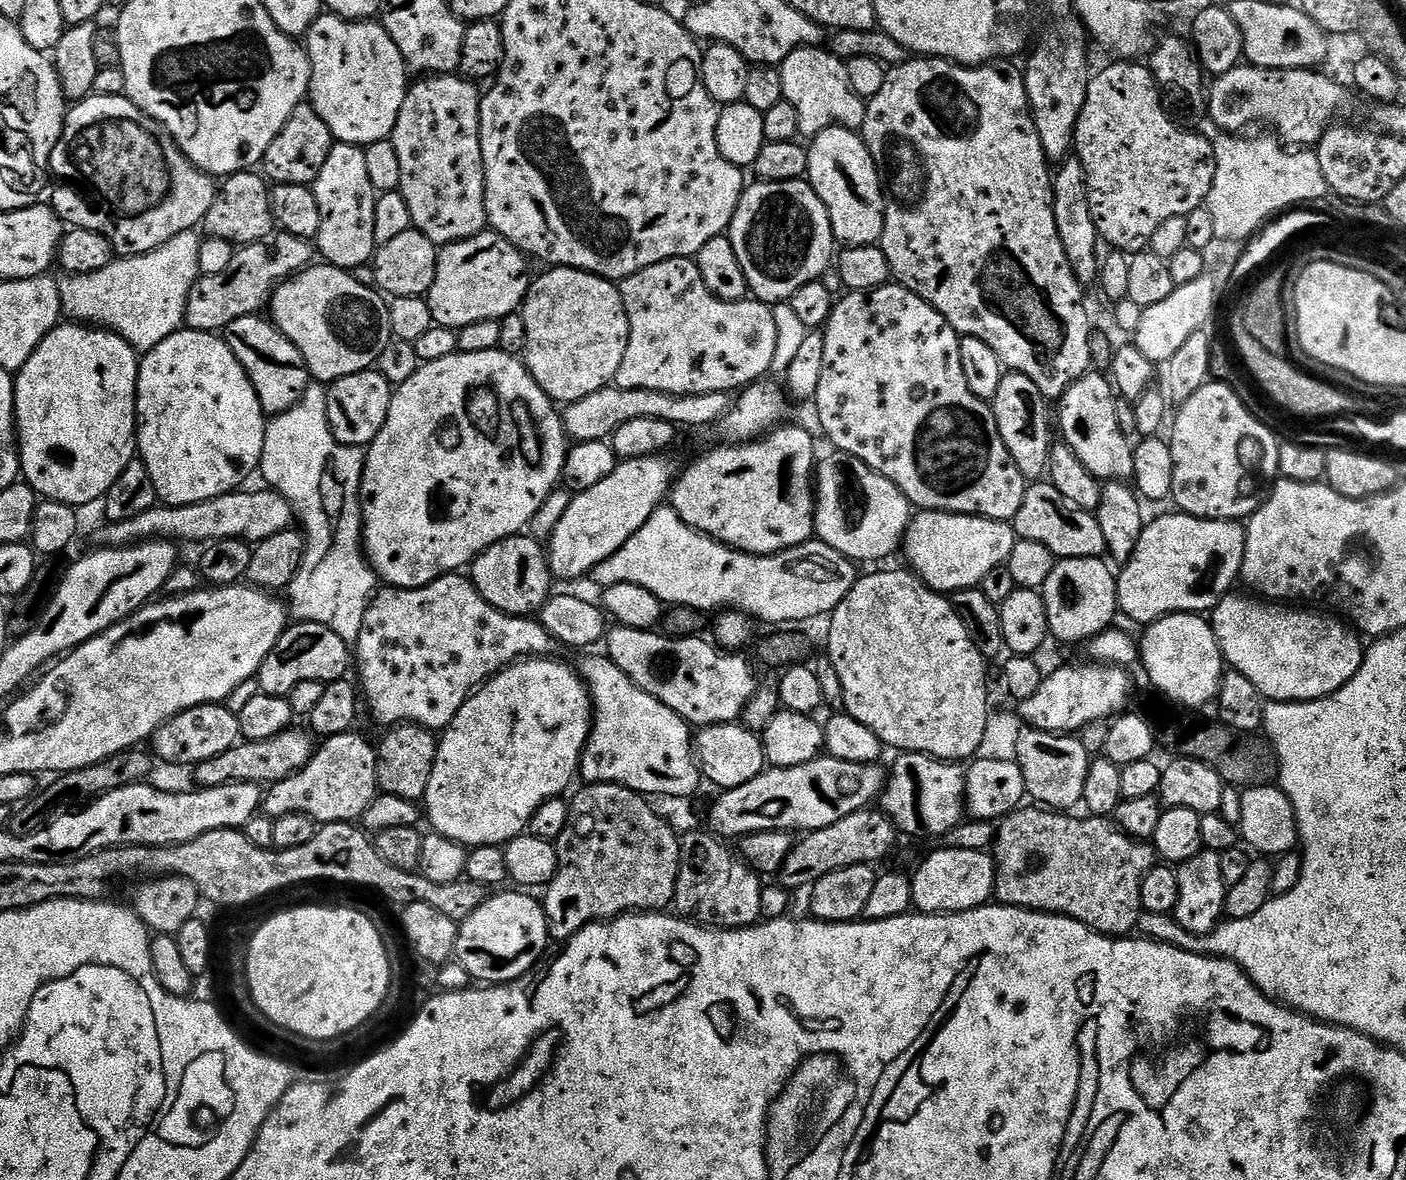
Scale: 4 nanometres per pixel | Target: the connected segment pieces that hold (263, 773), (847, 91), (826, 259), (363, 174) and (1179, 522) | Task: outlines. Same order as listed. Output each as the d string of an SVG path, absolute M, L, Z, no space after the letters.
M293 726L274 738L265 740L244 740L235 744L226 754L218 754L218 758L210 758L206 762L195 765L196 784L202 788L213 788L234 782L250 782L261 786L277 784L296 772L301 772L312 760L314 743L313 733L303 732L299 726Z
M824 46L795 48L778 69L782 78L783 99L789 100L798 110L801 129L843 126L856 130L863 125L865 97L857 94L850 84L847 63L843 59L840 61L834 53L827 52Z
M807 179L755 183L745 187L738 202L730 229L732 245L748 276L749 289L761 301L791 301L808 283L819 281L833 263L832 247L838 241L832 235L832 219Z
M333 143L326 166L314 177L314 191L323 214L318 252L336 268L357 270L363 264L371 265L378 247L374 234L378 193L366 166L366 156L361 145Z
M1172 510L1169 516L1149 519L1142 530L1142 538L1129 560L1123 561L1116 578L1116 601L1124 612L1140 626L1153 624L1172 612L1211 613L1220 599L1233 591L1232 583L1241 579L1240 567L1244 561L1247 531L1243 523L1234 520L1203 520L1200 516L1188 516Z

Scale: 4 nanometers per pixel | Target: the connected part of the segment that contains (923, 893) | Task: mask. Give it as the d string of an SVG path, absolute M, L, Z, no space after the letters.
M941 846L937 852L932 852L920 864L917 872L911 873L912 889L914 890L914 908L920 914L947 914L950 912L965 912L975 908L983 908L993 899L996 890L996 857L991 851L962 850Z

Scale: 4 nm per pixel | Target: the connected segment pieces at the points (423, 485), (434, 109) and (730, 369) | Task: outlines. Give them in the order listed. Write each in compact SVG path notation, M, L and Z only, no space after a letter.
M495 348L494 350L482 350L481 352L455 352L450 358L438 358L438 362L430 362L429 364L421 363L420 368L414 374L414 378L410 378L406 383L399 385L393 391L392 405L390 406L390 414L386 418L386 422L382 426L382 430L378 434L378 438L374 438L370 447L366 452L364 462L364 487L362 489L362 507L364 509L364 545L366 555L373 568L376 569L377 577L382 578L385 585L394 588L421 588L430 582L434 582L443 576L450 576L459 573L461 570L467 569L472 561L480 557L480 555L490 546L494 546L500 540L505 540L508 536L519 536L525 531L524 528L536 515L540 512L540 507L548 500L548 495L556 488L556 483L562 480L564 476L564 464L568 461L568 450L570 447L570 437L565 431L564 422L561 413L558 411L557 405L550 399L544 388L539 382L533 378L531 372L528 371L528 365L519 355L513 354L507 350Z
M432 74L417 80L420 81L409 87L390 139L402 166L400 188L410 206L414 227L426 233L437 246L445 246L472 238L489 227L486 174L480 141L482 92L472 85L475 83L471 79L460 74Z
M675 256L656 265L646 266L641 272L626 277L619 285L624 295L632 333L626 346L626 358L614 381L615 387L626 390L649 388L651 392L666 392L675 396L693 396L711 392L735 393L749 384L765 379L772 372L778 350L781 325L767 303L756 298L724 300L711 292L702 278L695 259Z

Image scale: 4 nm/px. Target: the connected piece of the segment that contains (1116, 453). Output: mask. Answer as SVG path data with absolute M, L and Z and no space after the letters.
M1089 370L1082 378L1078 378L1067 388L1058 408L1058 428L1064 431L1063 441L1072 448L1080 461L1088 470L1095 474L1096 479L1101 482L1110 480L1127 481L1134 477L1134 444L1128 441L1124 428L1120 425L1120 408L1116 405L1118 392L1113 381L1103 371Z

